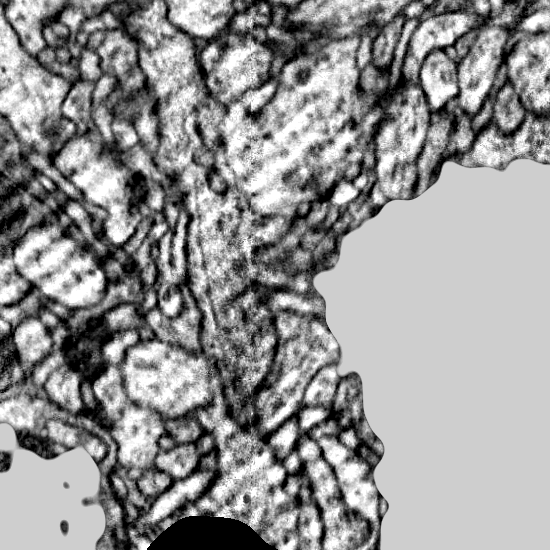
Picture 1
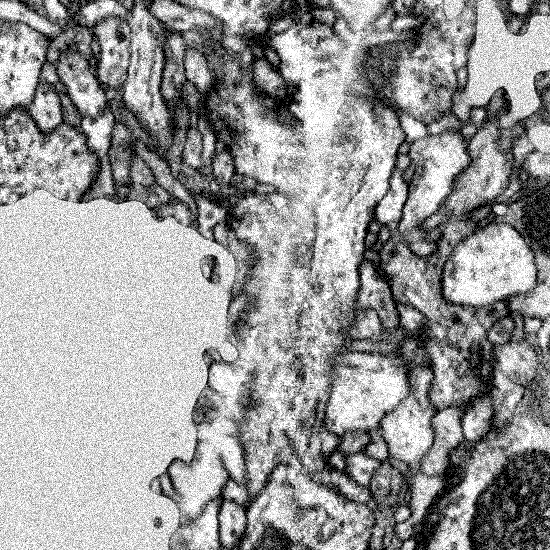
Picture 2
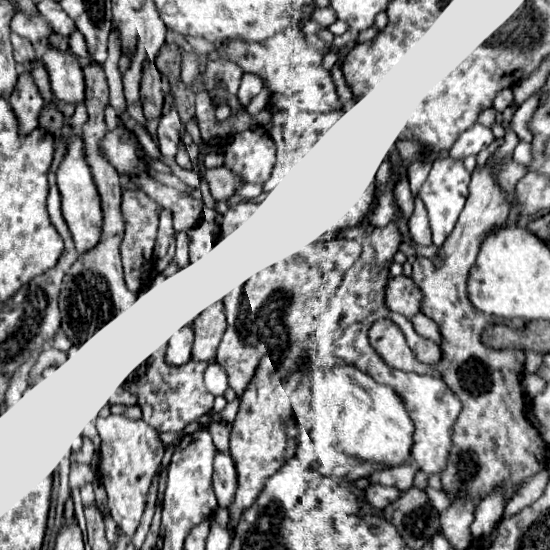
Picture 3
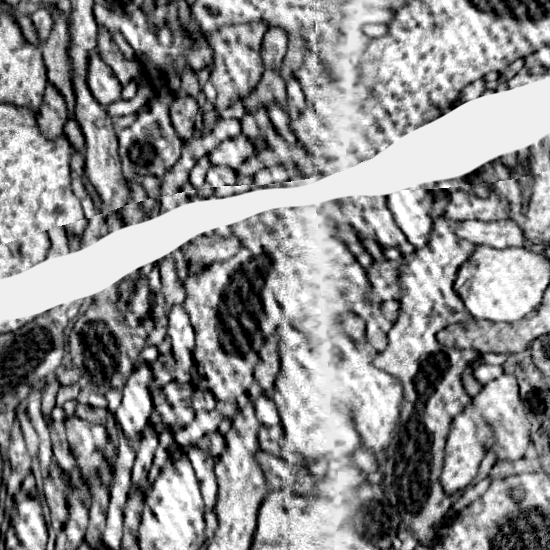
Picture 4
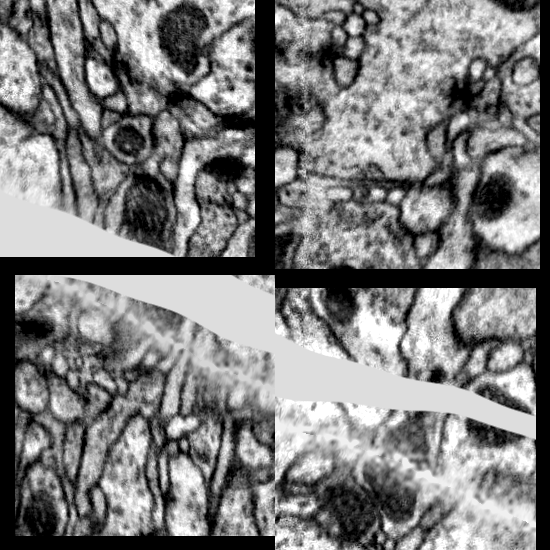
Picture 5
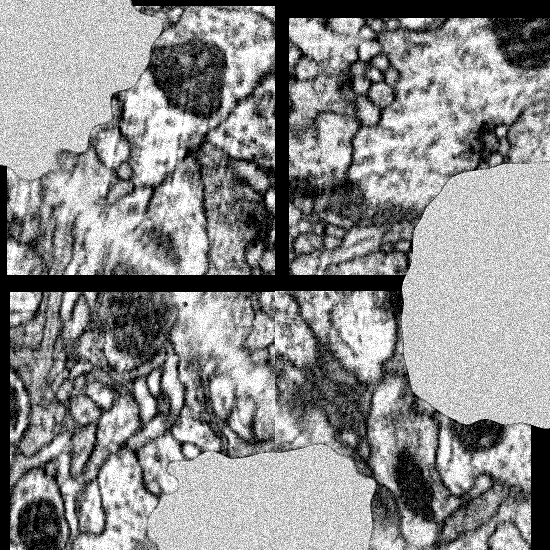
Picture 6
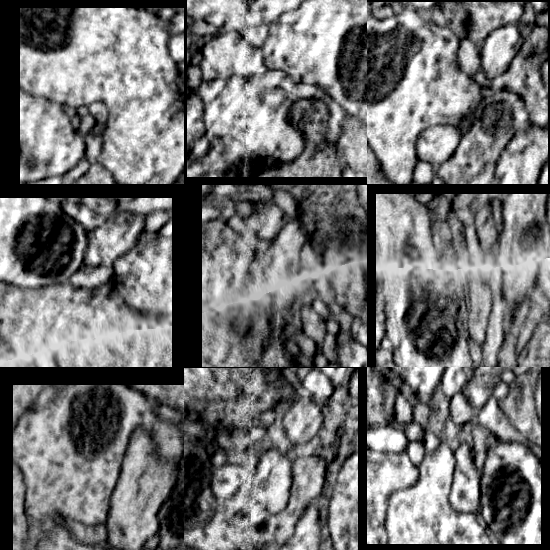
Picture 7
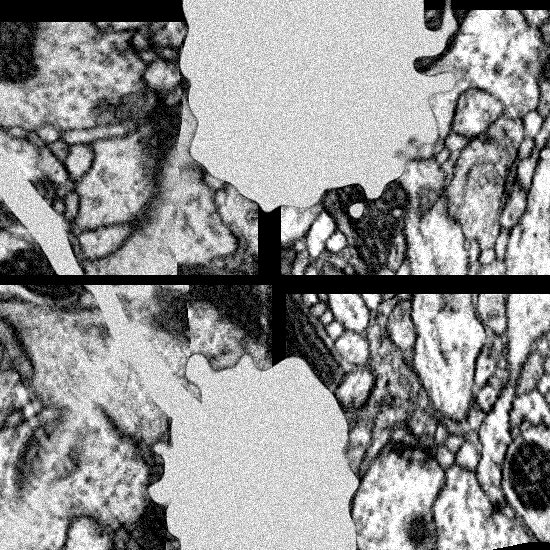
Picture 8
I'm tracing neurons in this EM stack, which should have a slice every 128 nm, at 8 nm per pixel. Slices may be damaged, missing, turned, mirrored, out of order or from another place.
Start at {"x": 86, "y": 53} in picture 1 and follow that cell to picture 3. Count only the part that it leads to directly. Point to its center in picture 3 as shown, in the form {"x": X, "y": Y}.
{"x": 472, "y": 142}

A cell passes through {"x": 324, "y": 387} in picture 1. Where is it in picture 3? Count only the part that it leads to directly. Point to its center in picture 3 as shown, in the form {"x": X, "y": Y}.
{"x": 215, "y": 379}

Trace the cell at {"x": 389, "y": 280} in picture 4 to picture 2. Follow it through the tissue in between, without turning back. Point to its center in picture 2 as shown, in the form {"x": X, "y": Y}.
{"x": 374, "y": 294}

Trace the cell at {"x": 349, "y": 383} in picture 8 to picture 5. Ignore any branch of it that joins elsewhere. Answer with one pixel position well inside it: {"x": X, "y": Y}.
{"x": 264, "y": 430}

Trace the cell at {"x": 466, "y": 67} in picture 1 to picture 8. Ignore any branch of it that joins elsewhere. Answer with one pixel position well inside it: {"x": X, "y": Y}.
{"x": 477, "y": 112}

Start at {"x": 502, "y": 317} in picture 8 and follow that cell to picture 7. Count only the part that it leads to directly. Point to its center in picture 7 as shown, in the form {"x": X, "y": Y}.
{"x": 480, "y": 294}

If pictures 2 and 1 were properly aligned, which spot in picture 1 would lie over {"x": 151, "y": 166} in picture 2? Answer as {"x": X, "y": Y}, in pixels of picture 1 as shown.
{"x": 401, "y": 175}

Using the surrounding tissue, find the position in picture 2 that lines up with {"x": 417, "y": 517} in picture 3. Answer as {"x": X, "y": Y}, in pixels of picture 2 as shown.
{"x": 386, "y": 487}

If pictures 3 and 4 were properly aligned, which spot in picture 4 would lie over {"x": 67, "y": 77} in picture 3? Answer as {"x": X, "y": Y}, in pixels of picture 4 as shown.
{"x": 96, "y": 70}

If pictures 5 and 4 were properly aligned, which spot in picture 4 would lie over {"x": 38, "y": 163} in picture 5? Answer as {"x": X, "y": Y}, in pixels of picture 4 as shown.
{"x": 41, "y": 176}

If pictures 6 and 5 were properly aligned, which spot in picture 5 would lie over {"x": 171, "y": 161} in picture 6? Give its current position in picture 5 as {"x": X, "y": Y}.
{"x": 156, "y": 111}

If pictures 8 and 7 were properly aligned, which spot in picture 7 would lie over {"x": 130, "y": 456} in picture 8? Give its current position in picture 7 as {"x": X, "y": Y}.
{"x": 169, "y": 438}

